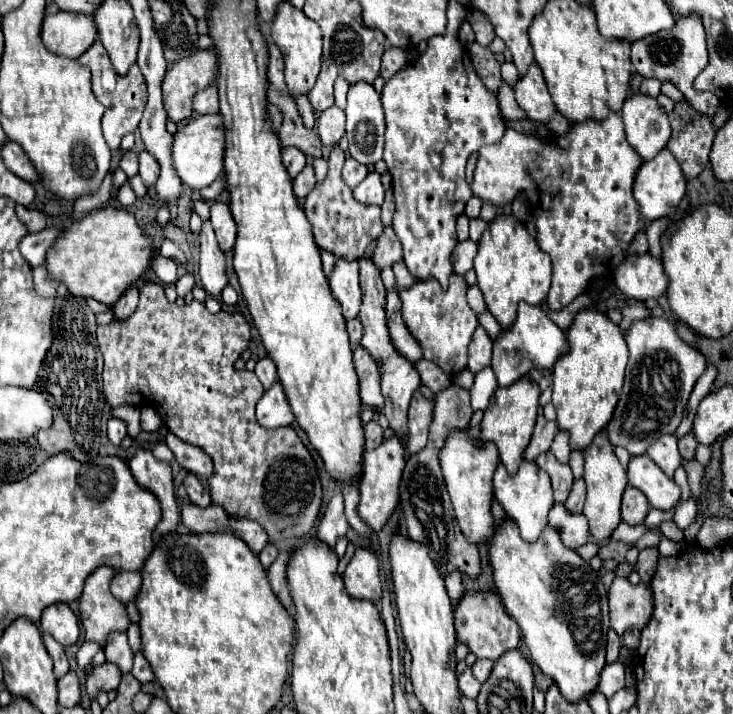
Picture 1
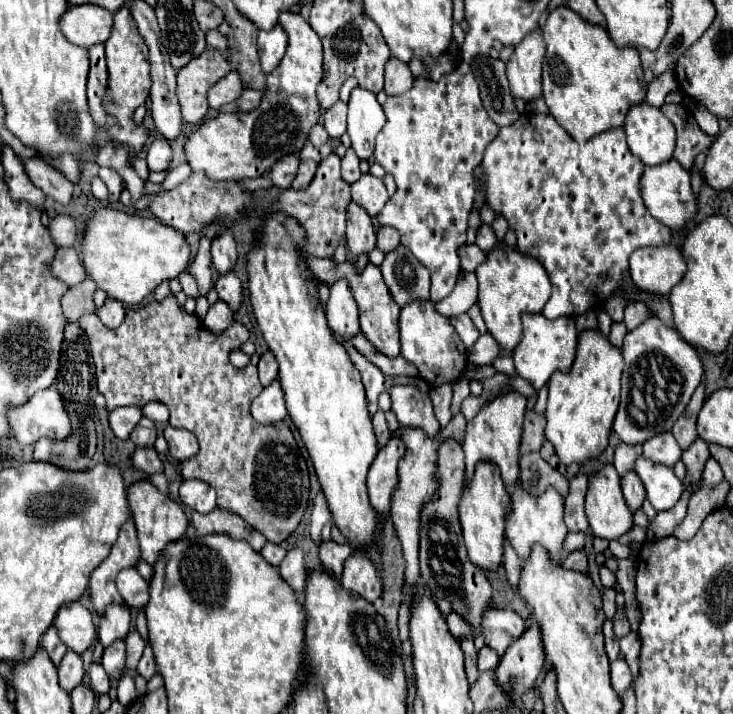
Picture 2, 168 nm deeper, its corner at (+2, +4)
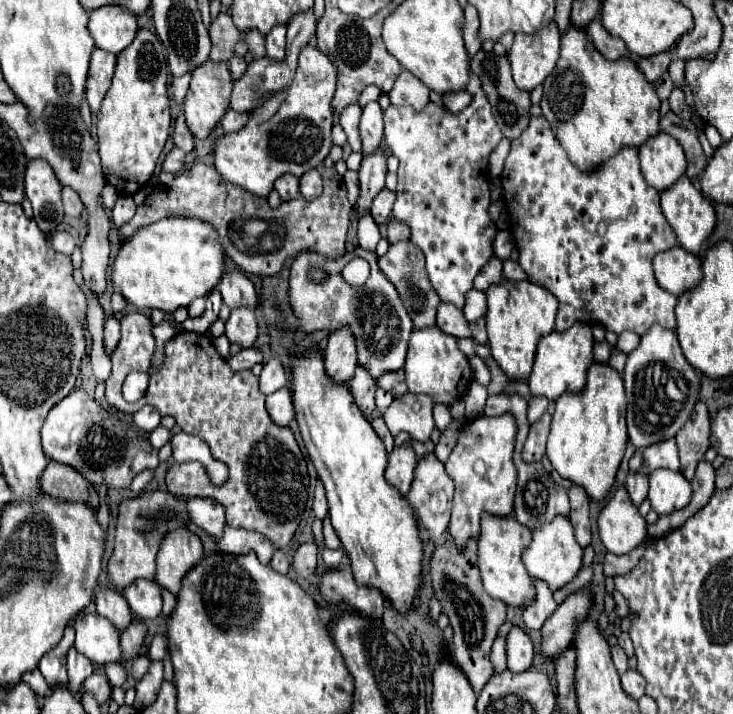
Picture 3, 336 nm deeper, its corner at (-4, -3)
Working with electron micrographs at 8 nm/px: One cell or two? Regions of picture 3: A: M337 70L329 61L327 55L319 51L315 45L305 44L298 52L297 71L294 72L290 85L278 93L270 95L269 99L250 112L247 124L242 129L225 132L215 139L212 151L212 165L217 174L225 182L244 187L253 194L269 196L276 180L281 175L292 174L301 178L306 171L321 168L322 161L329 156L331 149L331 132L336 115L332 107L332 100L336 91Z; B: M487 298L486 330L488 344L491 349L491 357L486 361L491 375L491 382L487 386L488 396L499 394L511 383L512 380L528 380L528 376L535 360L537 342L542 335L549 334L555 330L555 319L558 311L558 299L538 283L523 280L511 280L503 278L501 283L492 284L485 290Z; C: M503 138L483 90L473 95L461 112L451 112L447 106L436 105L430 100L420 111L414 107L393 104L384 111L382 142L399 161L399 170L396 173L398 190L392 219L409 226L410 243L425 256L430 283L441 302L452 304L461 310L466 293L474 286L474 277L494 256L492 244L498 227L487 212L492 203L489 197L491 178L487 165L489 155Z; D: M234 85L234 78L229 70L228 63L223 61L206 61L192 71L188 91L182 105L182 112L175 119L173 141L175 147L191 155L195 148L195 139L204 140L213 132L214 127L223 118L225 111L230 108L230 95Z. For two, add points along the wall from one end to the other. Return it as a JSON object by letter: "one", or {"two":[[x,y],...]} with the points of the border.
{"A":"one","B":{"two":[[491,356],[501,368],[512,379]]},"C":"one","D":{"two":[[182,111],[186,127],[195,138]]}}

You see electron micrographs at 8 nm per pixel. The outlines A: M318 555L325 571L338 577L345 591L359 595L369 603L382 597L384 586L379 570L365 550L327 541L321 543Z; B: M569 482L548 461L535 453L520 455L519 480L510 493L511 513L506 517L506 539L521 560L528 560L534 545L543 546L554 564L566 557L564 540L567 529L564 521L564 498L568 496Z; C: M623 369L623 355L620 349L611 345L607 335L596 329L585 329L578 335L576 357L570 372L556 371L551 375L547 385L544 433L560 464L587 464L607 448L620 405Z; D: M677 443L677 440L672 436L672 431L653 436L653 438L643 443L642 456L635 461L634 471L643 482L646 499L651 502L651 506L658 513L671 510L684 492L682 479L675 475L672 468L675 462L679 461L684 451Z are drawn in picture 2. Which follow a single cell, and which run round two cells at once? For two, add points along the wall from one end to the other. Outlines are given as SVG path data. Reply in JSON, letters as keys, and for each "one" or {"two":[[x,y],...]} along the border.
{"A":{"two":[[352,549],[350,555],[342,563],[339,577]]},"B":{"two":[[518,482],[528,493],[534,496],[541,495],[550,487],[563,498]]},"C":"one","D":{"two":[[642,455],[652,461],[671,467]]}}

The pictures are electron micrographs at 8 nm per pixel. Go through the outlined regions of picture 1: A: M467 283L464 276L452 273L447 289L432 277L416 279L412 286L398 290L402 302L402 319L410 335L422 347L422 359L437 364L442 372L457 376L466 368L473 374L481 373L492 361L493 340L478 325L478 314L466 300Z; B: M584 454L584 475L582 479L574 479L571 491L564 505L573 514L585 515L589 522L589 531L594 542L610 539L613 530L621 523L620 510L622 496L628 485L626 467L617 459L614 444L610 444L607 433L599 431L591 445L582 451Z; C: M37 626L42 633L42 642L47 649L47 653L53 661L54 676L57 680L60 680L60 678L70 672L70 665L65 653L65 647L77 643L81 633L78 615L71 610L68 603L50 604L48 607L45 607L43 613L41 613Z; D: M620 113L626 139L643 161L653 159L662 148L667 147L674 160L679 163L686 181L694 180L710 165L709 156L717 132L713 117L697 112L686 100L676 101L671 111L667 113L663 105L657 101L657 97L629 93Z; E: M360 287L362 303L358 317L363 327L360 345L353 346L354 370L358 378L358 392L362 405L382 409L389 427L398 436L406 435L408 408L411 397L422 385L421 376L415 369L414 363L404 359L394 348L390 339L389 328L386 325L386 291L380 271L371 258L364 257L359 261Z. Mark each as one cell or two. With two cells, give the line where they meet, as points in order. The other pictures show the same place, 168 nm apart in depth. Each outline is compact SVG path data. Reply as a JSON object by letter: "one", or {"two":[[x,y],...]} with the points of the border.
{"A":{"two":[[478,325],[472,333],[467,346],[466,367]]},"B":{"two":[[582,479],[585,484],[583,512]]},"C":{"two":[[42,633],[47,632],[64,647]]},"D":{"two":[[668,113],[667,118],[671,131],[665,144],[666,146]]},"E":{"two":[[359,345],[366,349],[376,363],[379,372],[379,389],[383,398],[382,408]]}}

